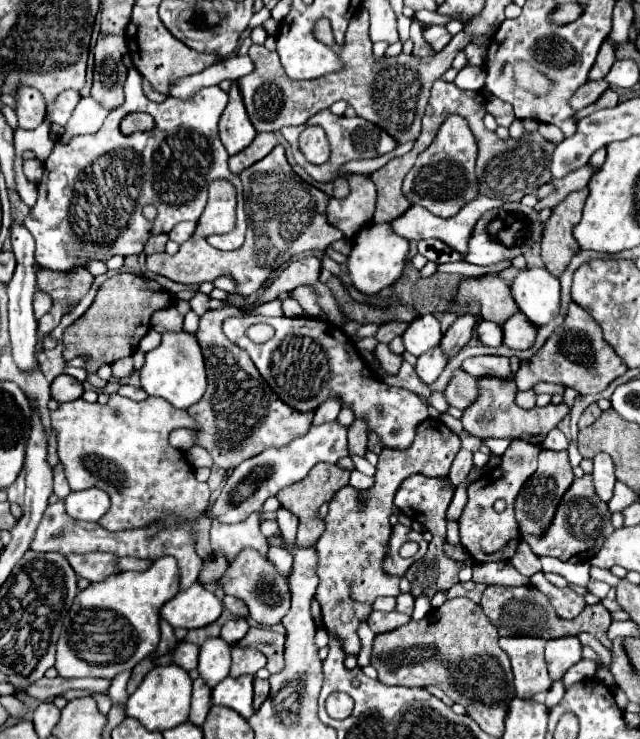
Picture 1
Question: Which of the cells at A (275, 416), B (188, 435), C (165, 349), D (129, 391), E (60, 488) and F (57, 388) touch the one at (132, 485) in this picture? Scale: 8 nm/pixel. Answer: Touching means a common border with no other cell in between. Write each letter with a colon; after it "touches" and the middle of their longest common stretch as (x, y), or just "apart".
A: touches (193, 419)
B: touches (173, 430)
C: touches (167, 401)
D: touches (130, 398)
E: touches (65, 476)
F: touches (69, 400)

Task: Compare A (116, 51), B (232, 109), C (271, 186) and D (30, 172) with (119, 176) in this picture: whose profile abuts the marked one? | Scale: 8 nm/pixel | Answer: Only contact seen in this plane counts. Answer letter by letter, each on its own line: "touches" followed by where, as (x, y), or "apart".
A: touches (123, 92)
B: touches (218, 129)
C: touches (246, 218)
D: touches (43, 173)

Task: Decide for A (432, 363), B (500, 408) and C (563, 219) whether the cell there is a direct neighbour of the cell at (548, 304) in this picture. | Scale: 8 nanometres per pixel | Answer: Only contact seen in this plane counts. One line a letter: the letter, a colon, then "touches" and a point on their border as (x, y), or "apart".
A: apart
B: apart
C: touches (550, 273)

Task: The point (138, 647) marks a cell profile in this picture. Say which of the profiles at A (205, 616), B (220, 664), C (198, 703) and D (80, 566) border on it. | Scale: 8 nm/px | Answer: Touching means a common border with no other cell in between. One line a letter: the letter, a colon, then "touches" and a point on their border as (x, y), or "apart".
A: touches (166, 602)
B: apart
C: apart
D: touches (105, 578)

